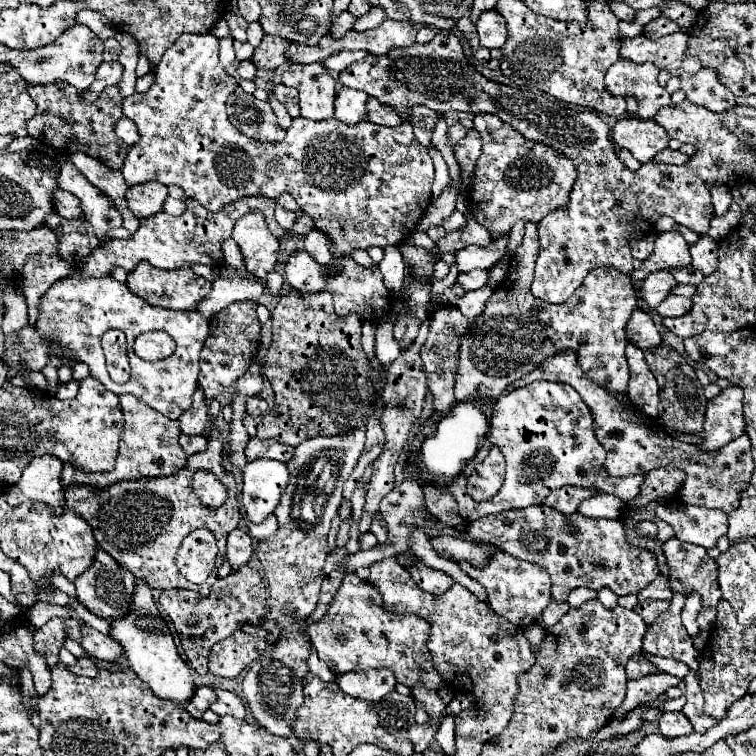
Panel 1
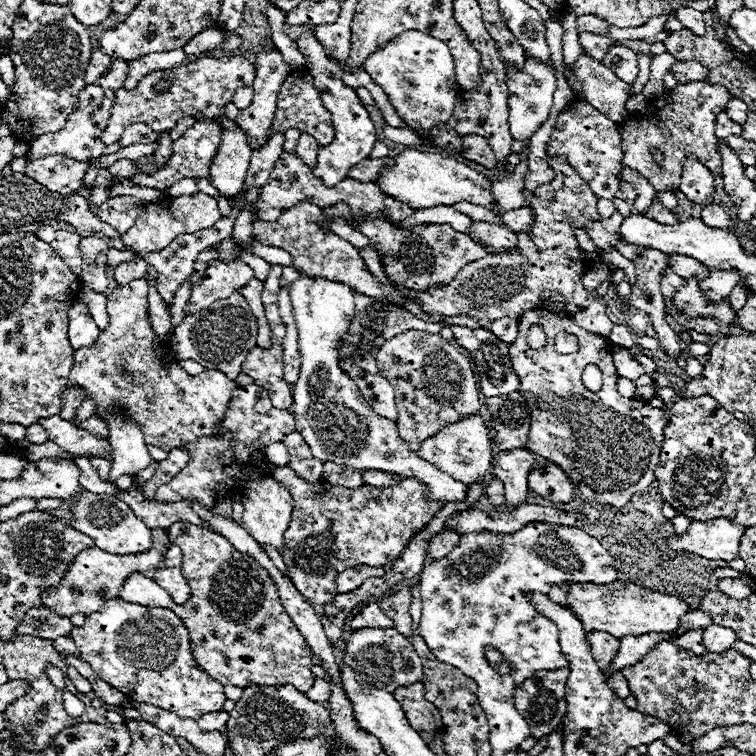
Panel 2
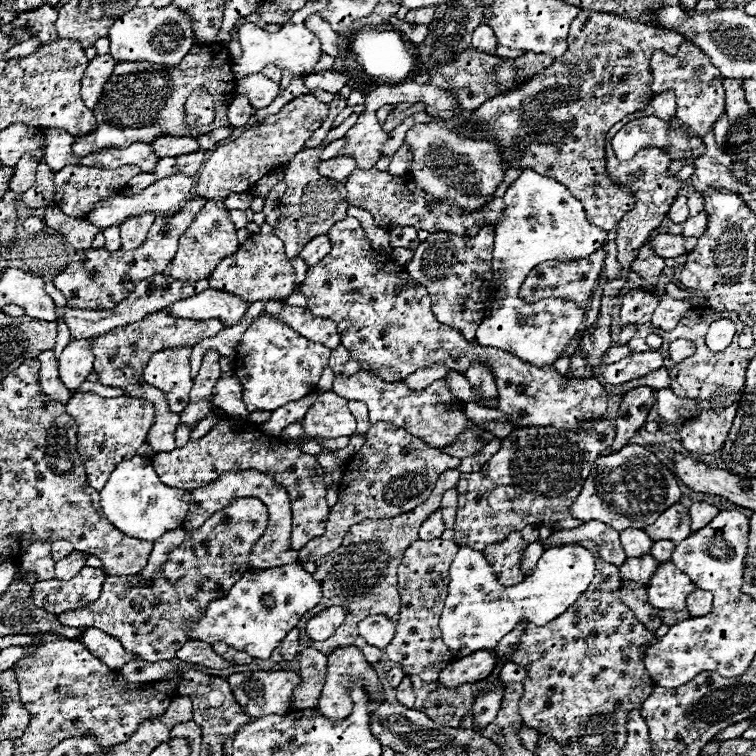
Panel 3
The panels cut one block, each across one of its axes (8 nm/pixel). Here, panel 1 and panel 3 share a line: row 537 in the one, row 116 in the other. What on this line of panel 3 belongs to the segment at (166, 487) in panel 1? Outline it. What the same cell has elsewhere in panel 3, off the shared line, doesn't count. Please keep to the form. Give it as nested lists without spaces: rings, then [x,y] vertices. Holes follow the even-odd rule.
[[[196,44],[190,54],[176,66],[150,64],[150,62],[120,62],[114,66],[110,80],[104,86],[102,98],[94,108],[96,128],[90,134],[78,136],[72,144],[72,154],[82,158],[104,148],[126,148],[134,142],[150,142],[154,136],[191,136],[206,134],[220,126],[230,126],[226,110],[236,98],[236,76],[232,72],[232,58],[226,44]],[[206,88],[216,106],[216,118],[212,124],[200,128],[188,128],[184,124],[186,98],[196,90]]]

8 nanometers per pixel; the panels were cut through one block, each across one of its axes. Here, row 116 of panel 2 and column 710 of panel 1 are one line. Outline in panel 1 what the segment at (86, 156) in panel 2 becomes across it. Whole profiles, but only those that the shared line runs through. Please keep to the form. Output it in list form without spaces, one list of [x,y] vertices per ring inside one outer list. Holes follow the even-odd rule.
[[[702,68],[698,74],[680,74],[680,90],[686,98],[712,112],[722,112],[734,106],[734,94],[720,84],[716,70]],[[694,80],[694,82],[692,82]]]

